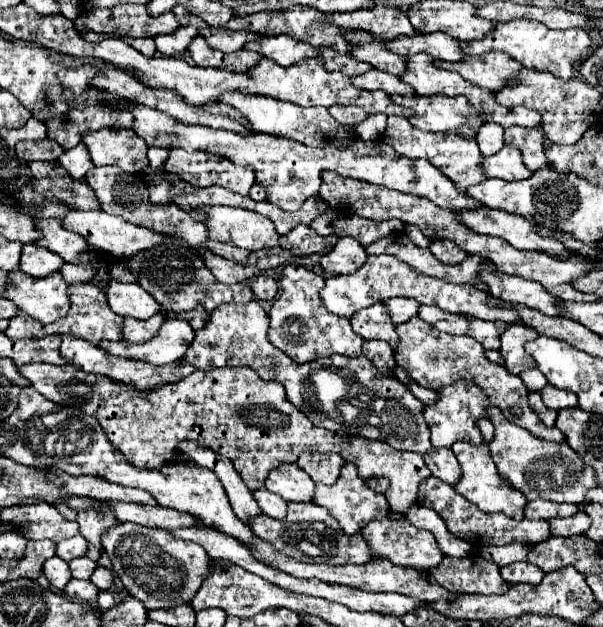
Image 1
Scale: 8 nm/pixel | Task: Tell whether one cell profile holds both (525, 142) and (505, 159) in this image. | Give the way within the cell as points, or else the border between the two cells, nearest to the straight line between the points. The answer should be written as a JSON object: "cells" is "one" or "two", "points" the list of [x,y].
{"cells":"two","points":[[505,145],[517,148],[521,152],[521,157],[524,161],[524,164],[528,167],[528,170],[532,171],[533,173]]}

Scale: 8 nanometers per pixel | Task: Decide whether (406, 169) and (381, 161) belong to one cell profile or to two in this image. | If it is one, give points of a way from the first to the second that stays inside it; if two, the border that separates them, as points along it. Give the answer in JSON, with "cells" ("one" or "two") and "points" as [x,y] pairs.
{"cells":"one","points":[[393,167]]}

